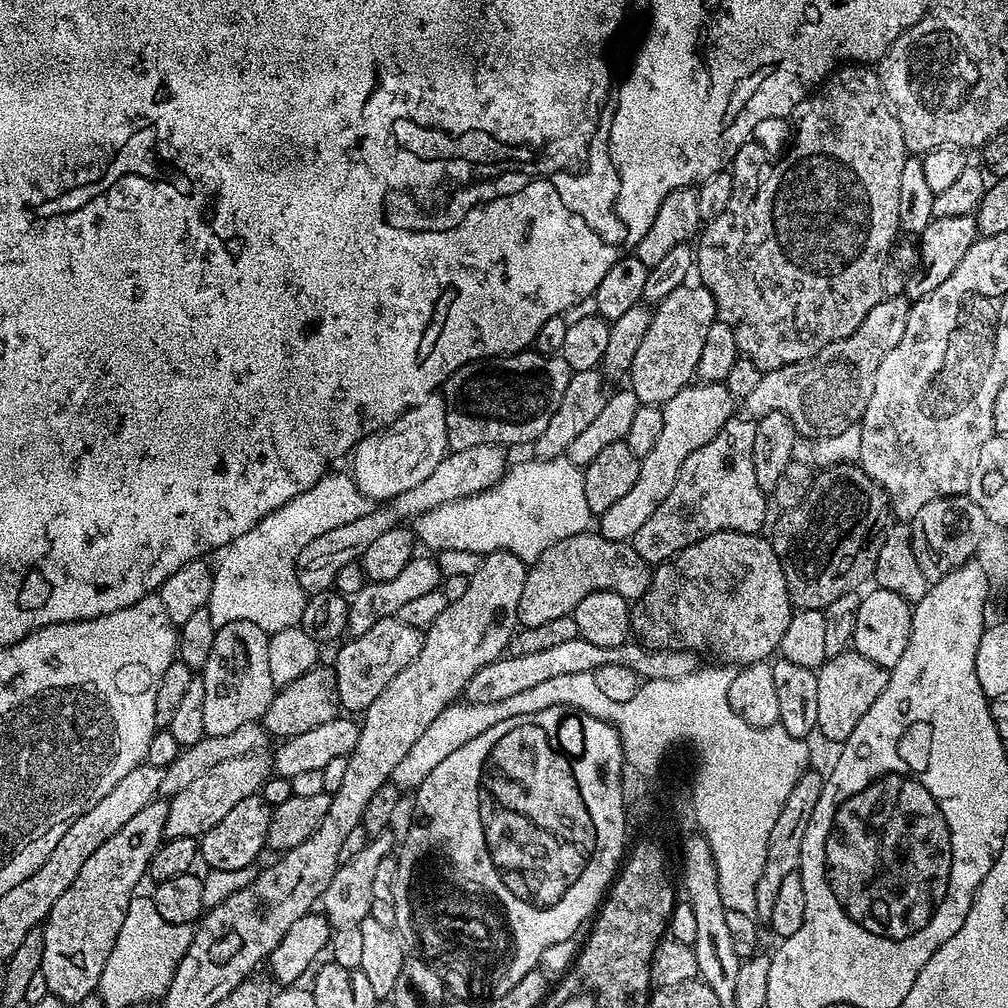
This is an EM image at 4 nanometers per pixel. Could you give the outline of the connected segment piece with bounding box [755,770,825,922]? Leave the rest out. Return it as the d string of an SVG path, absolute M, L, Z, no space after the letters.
M809 770L794 782L794 790L786 797L786 806L782 806L774 826L770 829L770 842L766 846L766 864L762 866L762 874L758 877L758 891L755 919L760 922L771 921L774 914L774 901L786 874L797 871L802 854L802 834L806 834L806 826L810 826L810 814L814 814L814 806L824 789L825 777L819 776L815 770Z

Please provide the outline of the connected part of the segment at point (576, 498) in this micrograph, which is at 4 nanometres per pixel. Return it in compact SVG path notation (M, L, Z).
M566 456L531 459L515 461L504 473L503 479L490 490L443 503L415 517L412 529L417 541L432 552L468 550L485 556L504 551L531 564L554 546L554 542L585 531L592 513L586 501L583 469Z

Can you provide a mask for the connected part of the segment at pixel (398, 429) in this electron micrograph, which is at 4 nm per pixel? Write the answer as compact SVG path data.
M440 394L428 396L403 412L396 421L386 425L382 432L375 432L356 443L350 453L350 475L367 500L391 502L402 490L410 490L423 482L438 462L449 451L446 438L446 406Z

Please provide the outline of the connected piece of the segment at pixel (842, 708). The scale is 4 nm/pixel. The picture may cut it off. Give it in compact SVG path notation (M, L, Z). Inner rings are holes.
M849 650L829 656L816 672L818 678L818 722L816 723L819 735L828 740L843 742L854 734L854 726L862 722L862 714L874 706L878 694L886 690L889 669L878 666L878 662L870 662L862 653Z

